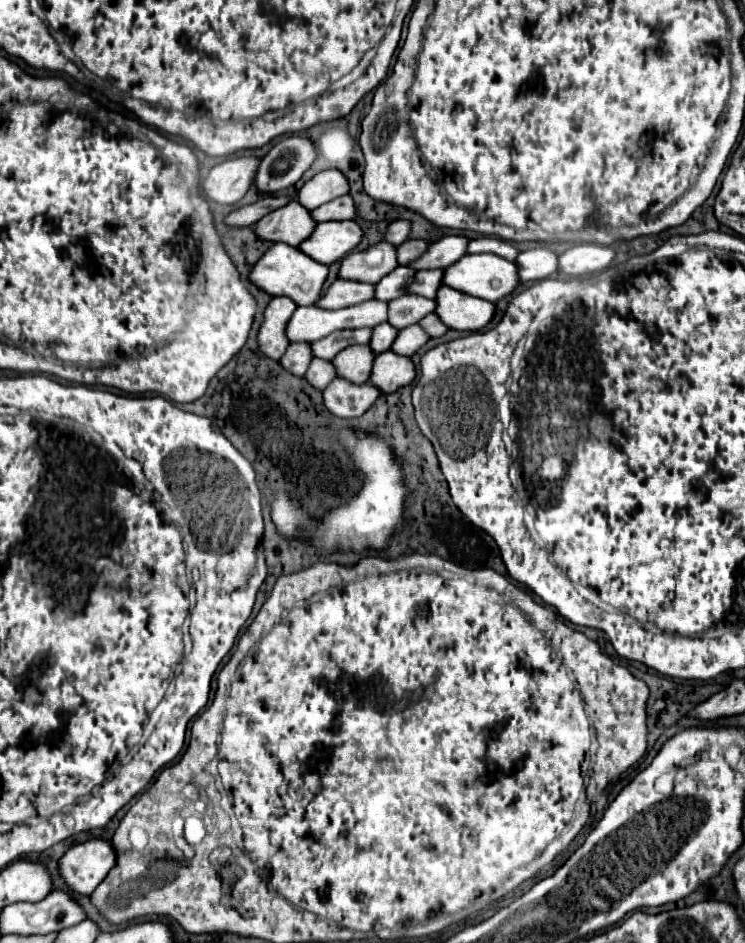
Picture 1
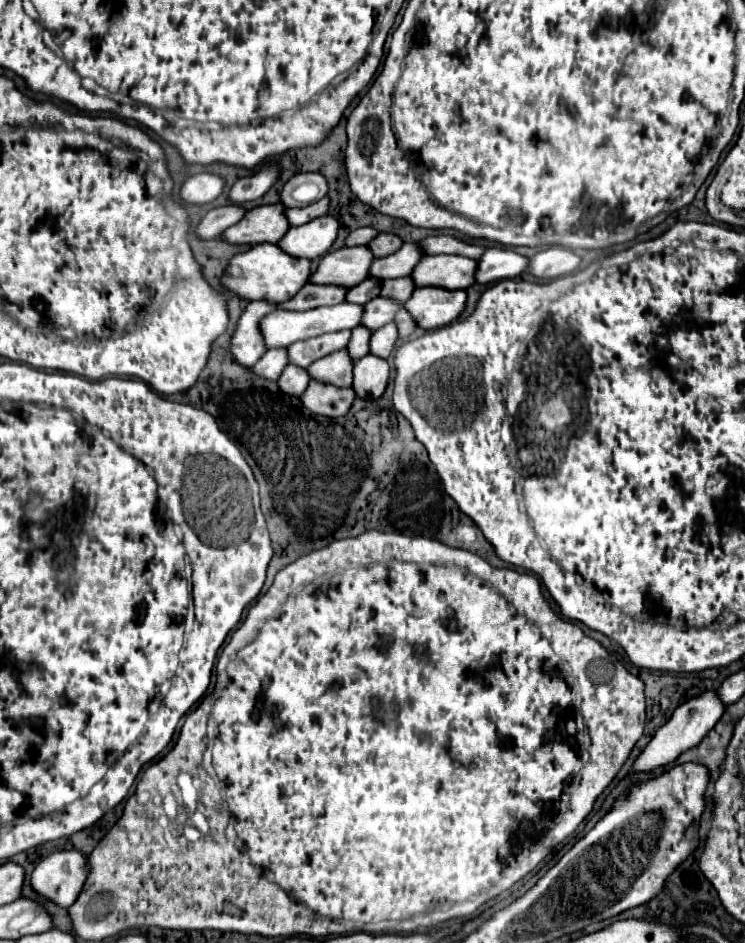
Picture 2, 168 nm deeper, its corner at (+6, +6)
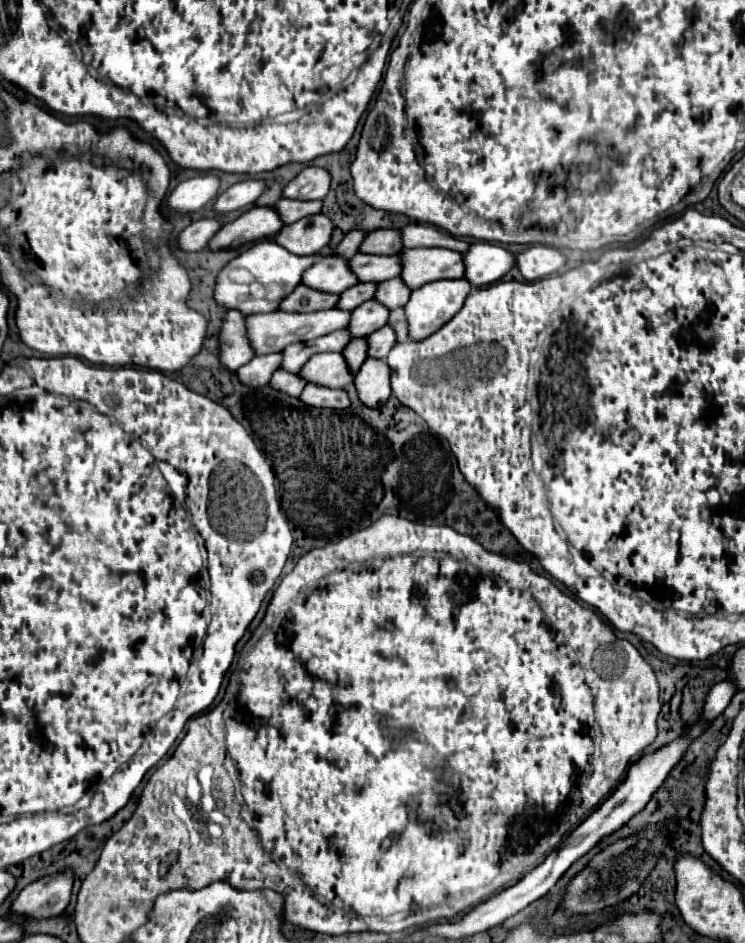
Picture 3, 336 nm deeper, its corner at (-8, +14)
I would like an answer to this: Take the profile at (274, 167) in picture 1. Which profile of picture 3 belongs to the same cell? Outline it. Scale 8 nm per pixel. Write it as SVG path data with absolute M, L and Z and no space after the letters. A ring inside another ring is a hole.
M244 180L238 182L234 186L230 186L228 190L224 190L216 202L214 202L214 212L216 214L228 214L234 210L240 210L248 204L252 204L264 190L264 182L262 180Z

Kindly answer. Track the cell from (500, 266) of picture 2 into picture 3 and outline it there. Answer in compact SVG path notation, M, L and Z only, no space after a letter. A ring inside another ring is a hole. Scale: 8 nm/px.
M488 242L470 244L470 248L462 254L462 260L464 278L472 286L486 286L498 282L514 266L514 254Z

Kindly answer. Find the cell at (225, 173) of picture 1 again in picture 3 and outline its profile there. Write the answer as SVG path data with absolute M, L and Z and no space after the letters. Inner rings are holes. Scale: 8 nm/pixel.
M200 174L186 182L180 182L166 198L168 210L174 214L192 214L198 212L208 200L218 192L220 180L212 174Z

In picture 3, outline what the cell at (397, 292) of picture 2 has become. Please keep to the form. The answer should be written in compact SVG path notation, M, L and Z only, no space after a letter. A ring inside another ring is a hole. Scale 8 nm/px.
M392 278L390 282L380 282L374 292L374 300L386 306L388 310L404 306L406 298L410 298L410 290L400 278Z

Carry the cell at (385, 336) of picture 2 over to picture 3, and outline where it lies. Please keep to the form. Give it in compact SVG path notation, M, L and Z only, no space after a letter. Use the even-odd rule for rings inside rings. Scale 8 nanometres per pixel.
M382 326L380 330L368 336L368 356L384 360L394 344L396 344L394 330L390 326Z

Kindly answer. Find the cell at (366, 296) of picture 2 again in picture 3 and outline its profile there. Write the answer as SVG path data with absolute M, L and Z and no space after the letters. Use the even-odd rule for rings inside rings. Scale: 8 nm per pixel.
M356 284L348 290L344 290L340 294L340 300L338 300L338 310L348 310L348 312L354 310L362 302L370 300L374 296L374 290L376 290L374 284Z

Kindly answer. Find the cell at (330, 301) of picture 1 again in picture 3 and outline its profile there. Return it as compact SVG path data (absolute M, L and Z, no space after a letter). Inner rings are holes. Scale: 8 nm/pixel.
M298 286L292 294L288 294L280 302L282 312L318 312L334 308L338 302L336 294L322 294L318 290L310 290L306 286Z

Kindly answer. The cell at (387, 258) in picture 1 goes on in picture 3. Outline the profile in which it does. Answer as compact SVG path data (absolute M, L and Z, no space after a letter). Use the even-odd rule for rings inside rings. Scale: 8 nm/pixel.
M324 256L324 258L318 258L302 274L302 284L312 290L342 294L346 288L358 284L358 280L350 274L346 260L338 256Z

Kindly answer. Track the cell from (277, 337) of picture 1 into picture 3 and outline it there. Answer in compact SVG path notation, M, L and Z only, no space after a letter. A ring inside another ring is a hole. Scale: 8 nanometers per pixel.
M228 310L222 318L222 326L218 332L218 340L222 346L218 358L220 364L230 372L236 372L240 366L254 358L254 350L250 350L250 344L246 342L242 322L244 322L242 314L238 314L236 310Z

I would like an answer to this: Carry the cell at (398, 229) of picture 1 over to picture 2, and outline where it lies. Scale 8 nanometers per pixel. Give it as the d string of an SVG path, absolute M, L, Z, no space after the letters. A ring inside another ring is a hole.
M364 226L364 228L358 228L354 232L350 232L350 236L346 238L346 244L348 246L360 246L360 244L368 244L372 238L376 238L378 232L370 226Z

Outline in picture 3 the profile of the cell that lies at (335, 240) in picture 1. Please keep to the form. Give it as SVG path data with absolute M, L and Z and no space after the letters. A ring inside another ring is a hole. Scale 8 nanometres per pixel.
M314 214L294 224L282 226L282 230L274 236L274 242L296 256L310 256L320 252L330 242L330 234L330 218L326 218L324 214Z

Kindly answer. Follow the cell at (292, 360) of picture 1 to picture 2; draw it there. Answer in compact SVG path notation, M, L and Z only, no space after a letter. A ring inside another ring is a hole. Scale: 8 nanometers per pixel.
M270 348L264 354L264 358L260 358L260 362L256 362L256 366L252 366L250 370L268 378L268 380L278 380L288 364L290 362L288 362L288 350L286 348Z

